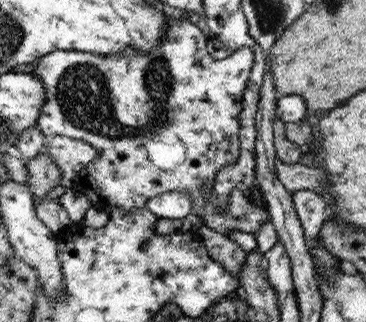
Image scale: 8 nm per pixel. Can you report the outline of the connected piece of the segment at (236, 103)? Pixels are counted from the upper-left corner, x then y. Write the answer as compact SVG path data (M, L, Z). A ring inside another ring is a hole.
M189 19L167 21L167 34L147 54L128 48L114 55L92 52L54 50L46 54L33 71L44 83L46 104L41 109L37 125L46 135L67 136L92 144L101 151L99 159L84 166L74 179L75 187L90 200L95 208L120 207L126 211L144 209L147 203L169 191L183 191L192 196L193 213L203 219L203 225L221 234L225 231L244 231L259 239L267 230L269 213L252 205L243 191L232 190L228 208L221 212L214 199L215 178L221 169L239 159L239 131L242 126L244 95L248 87L253 64L250 47L240 48L224 60L213 59L206 53L206 36ZM201 189L209 189L210 197L204 199Z

